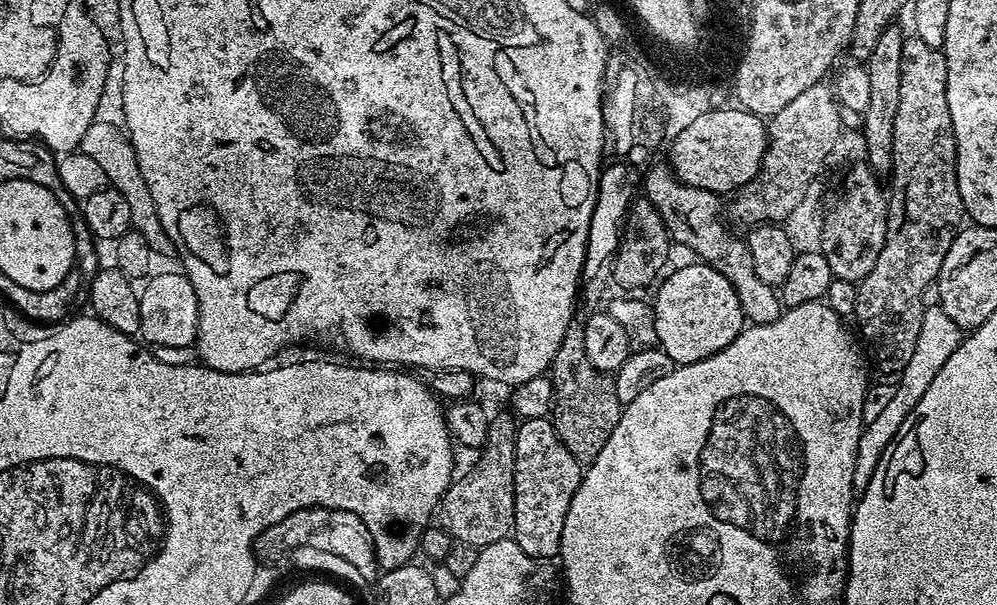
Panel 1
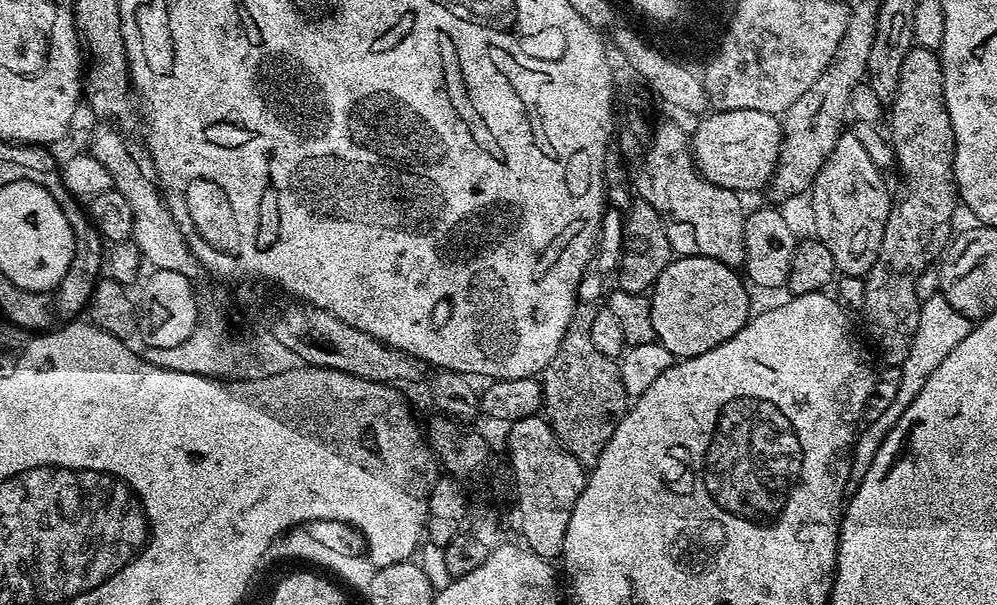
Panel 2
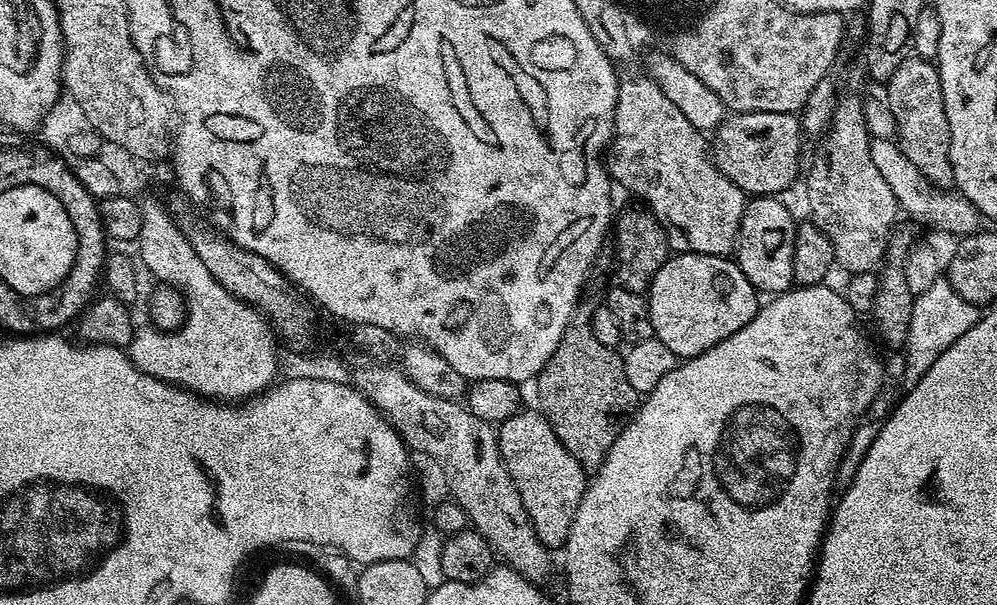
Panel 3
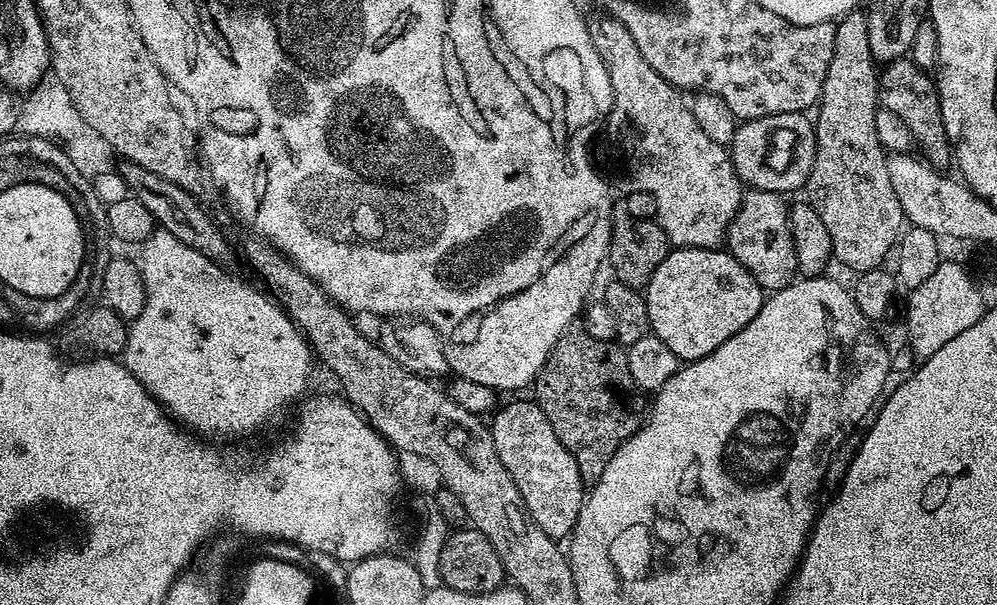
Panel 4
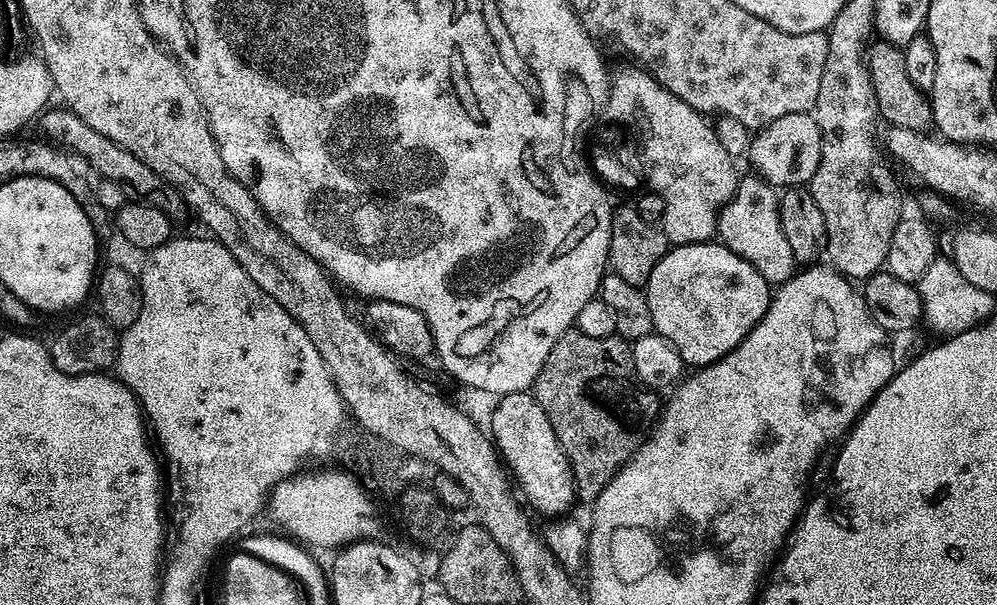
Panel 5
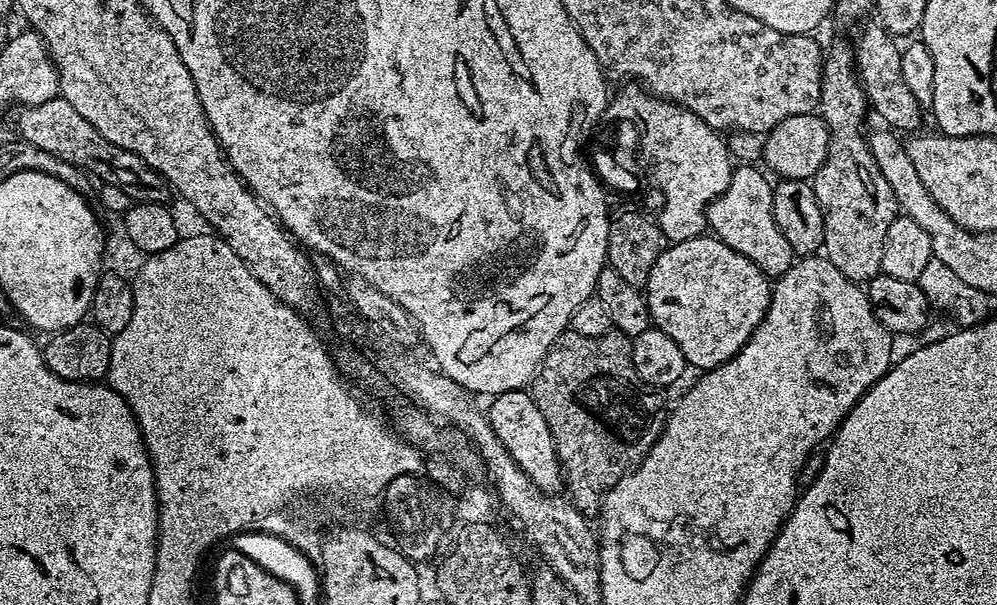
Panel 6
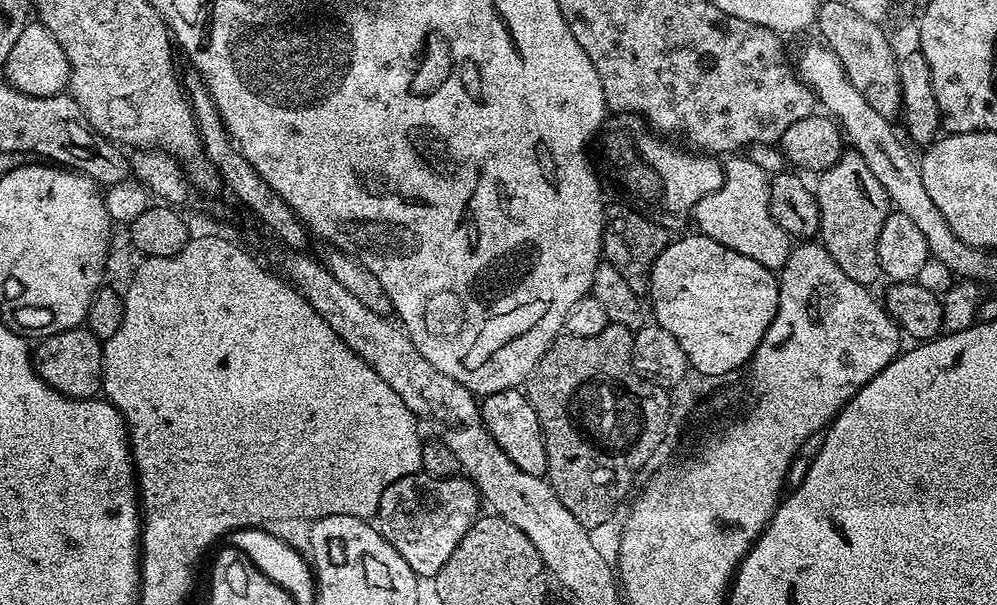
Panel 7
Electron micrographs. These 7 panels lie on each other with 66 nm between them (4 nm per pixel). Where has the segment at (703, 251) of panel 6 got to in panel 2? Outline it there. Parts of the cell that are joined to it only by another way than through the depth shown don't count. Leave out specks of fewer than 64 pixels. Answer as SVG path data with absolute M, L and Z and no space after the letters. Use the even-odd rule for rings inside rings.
M676 256L666 266L666 270L658 274L655 284L650 289L656 340L662 346L666 346L666 350L670 350L674 358L706 354L706 350L714 350L714 346L722 346L722 342L734 338L738 330L748 325L753 308L751 302L748 301L747 287L749 288L749 285L745 277L737 269L726 266L714 258Z

